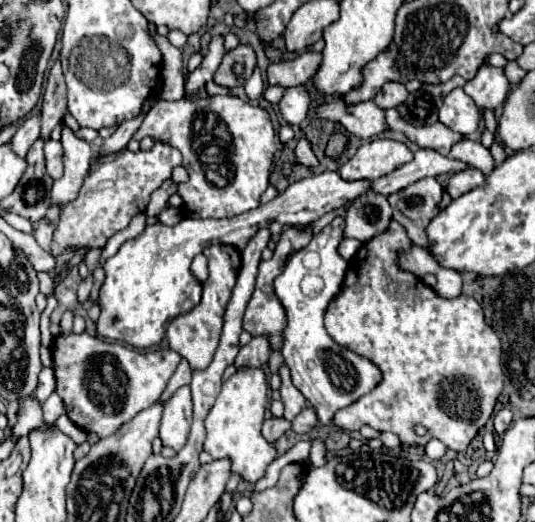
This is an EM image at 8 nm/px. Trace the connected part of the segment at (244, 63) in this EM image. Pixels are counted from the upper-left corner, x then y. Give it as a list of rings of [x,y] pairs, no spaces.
[[[238,45],[236,49],[228,51],[214,75],[214,81],[224,87],[242,87],[256,67],[256,55],[252,47]]]

